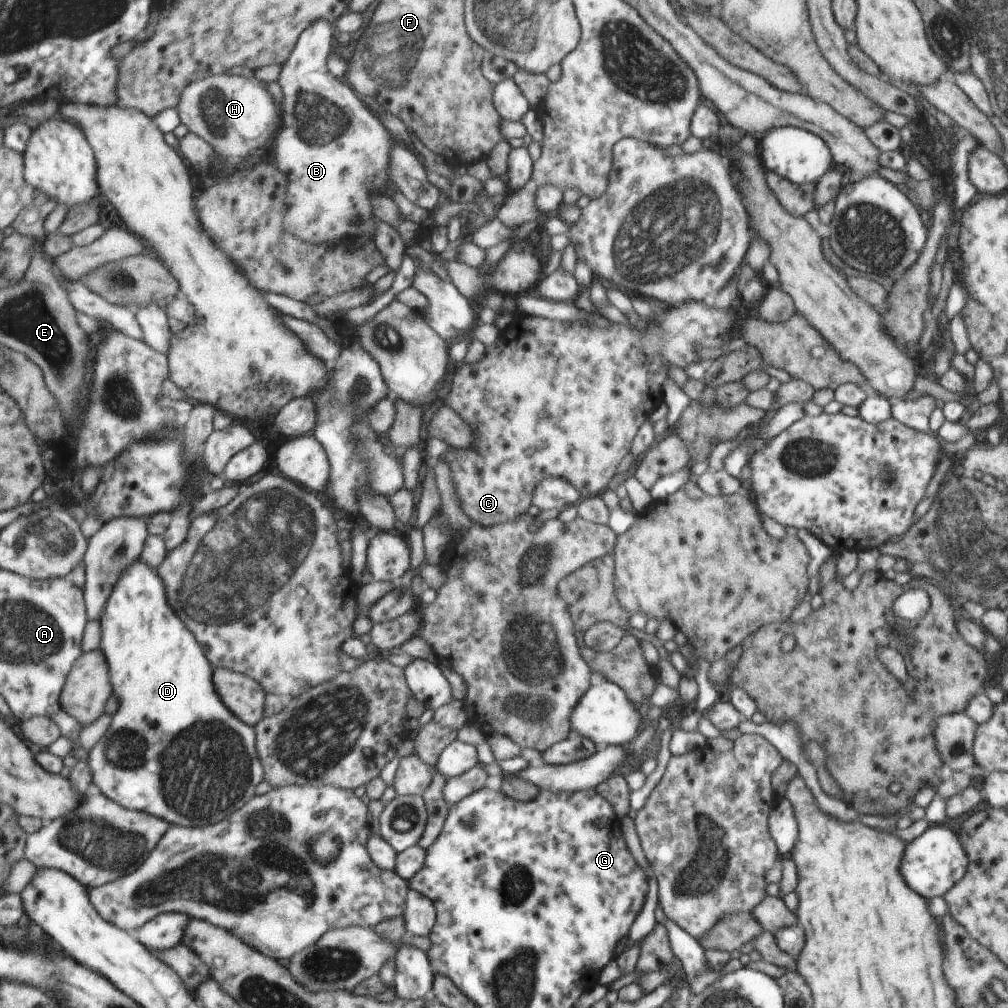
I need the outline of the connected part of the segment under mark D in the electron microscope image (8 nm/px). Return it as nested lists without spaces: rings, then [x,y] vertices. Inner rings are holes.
[[[142,560],[137,561],[128,567],[122,574],[119,582],[114,588],[111,598],[109,598],[105,612],[101,618],[102,622],[102,641],[101,649],[108,665],[111,668],[111,680],[114,694],[118,697],[119,708],[112,715],[110,727],[104,735],[96,742],[94,747],[89,750],[87,758],[94,774],[94,784],[100,788],[100,792],[106,794],[111,800],[126,806],[127,808],[145,811],[156,817],[168,820],[173,825],[200,826],[217,824],[222,820],[228,819],[233,812],[241,810],[249,800],[253,800],[256,795],[255,788],[265,779],[266,770],[264,762],[261,760],[257,750],[256,727],[243,722],[226,704],[216,687],[214,681],[215,667],[209,660],[207,652],[201,646],[200,641],[193,634],[192,630],[186,625],[184,620],[175,612],[171,603],[168,601],[167,587],[159,574],[157,568],[150,567]]]

